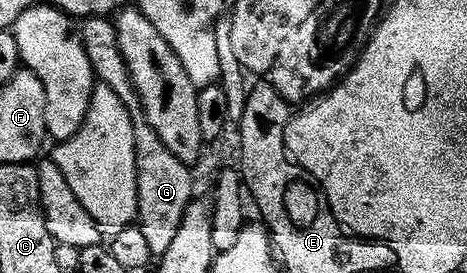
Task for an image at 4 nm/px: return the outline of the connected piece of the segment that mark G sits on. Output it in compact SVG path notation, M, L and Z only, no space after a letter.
M92 16L78 23L77 33L85 48L85 56L89 56L89 64L93 68L96 79L102 85L113 88L121 104L129 112L133 120L133 140L135 141L135 163L137 164L137 188L139 189L139 216L137 226L143 230L149 240L149 247L155 256L169 252L169 244L173 244L177 232L182 226L182 218L193 203L191 197L191 173L187 165L165 144L161 144L161 136L157 136L154 128L147 123L147 113L135 91L133 80L129 76L129 68L125 64L125 56L121 56L121 46L117 40L114 21L107 16Z

